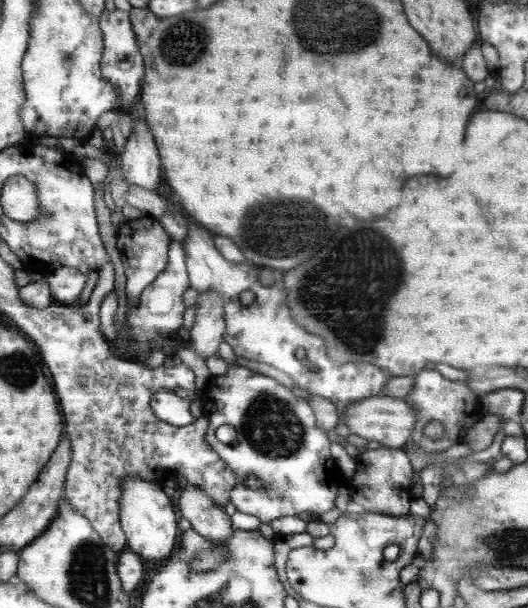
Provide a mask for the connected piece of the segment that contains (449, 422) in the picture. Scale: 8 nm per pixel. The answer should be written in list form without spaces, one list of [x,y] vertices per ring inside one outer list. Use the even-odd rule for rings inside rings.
[[[424,370],[418,376],[414,376],[412,388],[402,399],[407,401],[407,405],[415,412],[415,426],[412,427],[410,440],[412,440],[414,445],[418,445],[421,450],[425,450],[425,452],[445,451],[447,448],[459,443],[462,434],[464,434],[464,432],[458,432],[458,426],[462,426],[460,424],[462,412],[466,416],[470,416],[478,408],[478,398],[474,396],[474,392],[471,389],[460,381],[450,381],[442,378],[434,370]],[[431,420],[443,424],[445,431],[443,432],[442,439],[438,441],[428,440],[423,435],[424,425]]]

